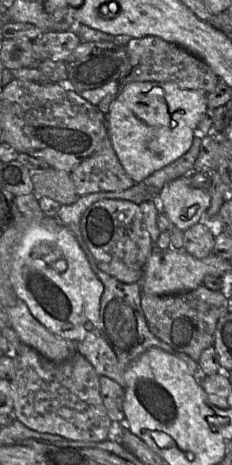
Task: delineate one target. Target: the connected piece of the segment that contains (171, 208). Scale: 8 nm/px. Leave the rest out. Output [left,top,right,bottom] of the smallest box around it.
[157,177,211,231]

